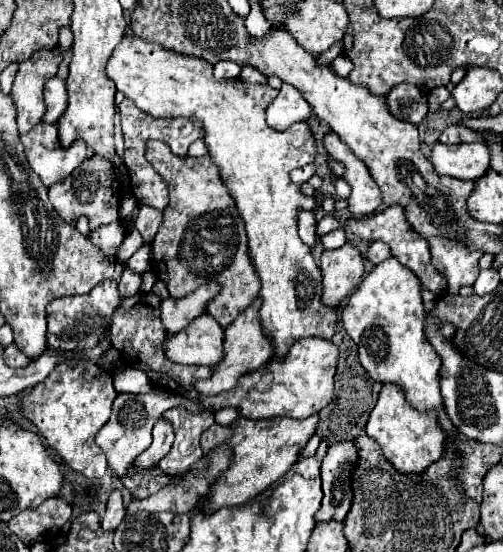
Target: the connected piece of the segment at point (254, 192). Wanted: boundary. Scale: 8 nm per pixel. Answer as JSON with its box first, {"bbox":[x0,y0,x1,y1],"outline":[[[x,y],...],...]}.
{"bbox":[106,34,336,356],"outline":[[[126,34],[122,42],[112,52],[106,64],[106,76],[116,84],[116,88],[130,98],[140,110],[152,114],[154,118],[198,118],[204,120],[204,142],[216,166],[220,168],[222,180],[226,182],[232,198],[236,200],[238,212],[246,224],[248,246],[252,254],[252,264],[262,280],[262,328],[264,334],[274,342],[274,356],[284,356],[296,340],[302,338],[322,338],[330,340],[336,332],[336,308],[322,306],[322,274],[316,266],[310,248],[298,238],[298,210],[316,208],[314,196],[306,196],[300,186],[290,180],[294,168],[314,162],[316,158],[316,140],[308,124],[294,124],[286,132],[272,130],[266,124],[264,110],[278,96],[278,90],[264,84],[248,84],[242,80],[216,80],[212,74],[212,64],[196,56],[184,56],[170,52],[156,42],[146,42],[134,34]]]}

